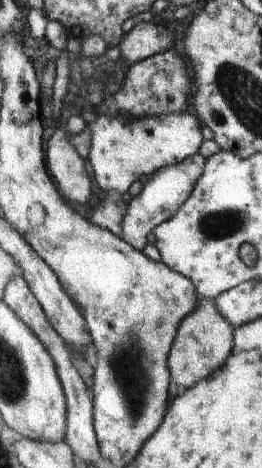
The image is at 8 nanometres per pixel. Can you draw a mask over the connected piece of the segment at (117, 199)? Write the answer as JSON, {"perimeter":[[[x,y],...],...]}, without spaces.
{"perimeter":[[[118,192],[101,193],[99,203],[94,206],[91,222],[109,230],[112,234],[122,239],[122,218],[126,214],[126,203],[122,200],[122,194]]]}

